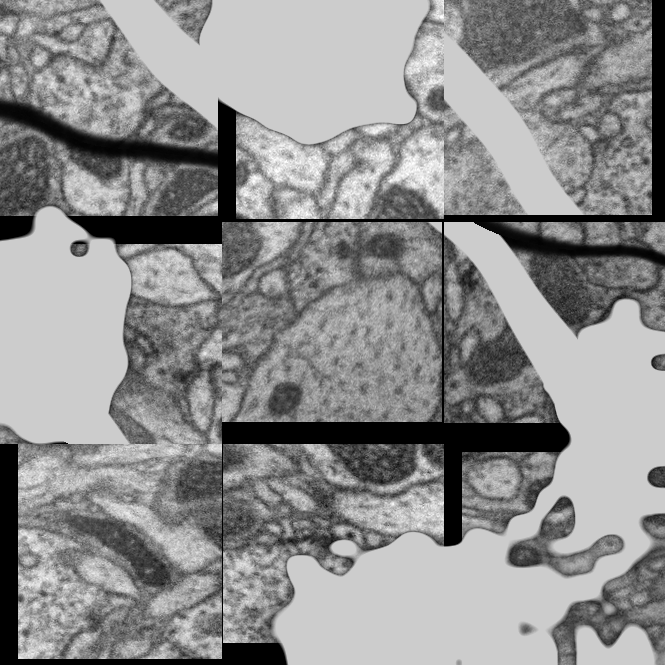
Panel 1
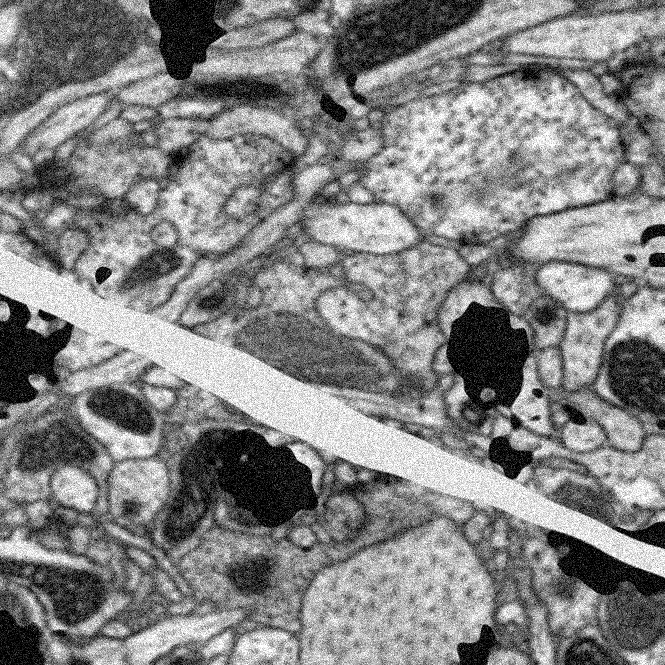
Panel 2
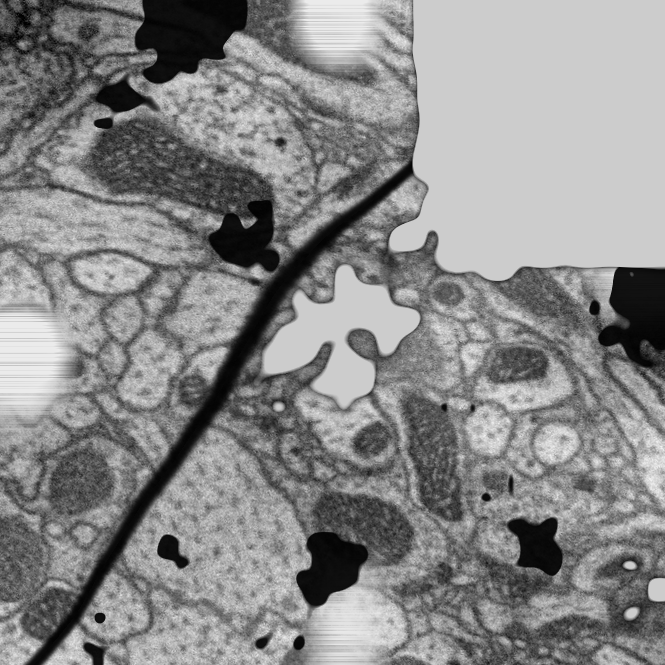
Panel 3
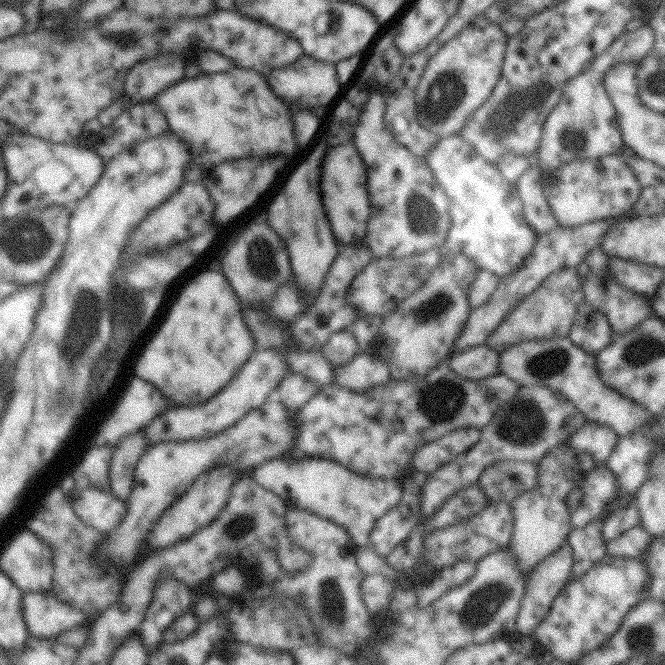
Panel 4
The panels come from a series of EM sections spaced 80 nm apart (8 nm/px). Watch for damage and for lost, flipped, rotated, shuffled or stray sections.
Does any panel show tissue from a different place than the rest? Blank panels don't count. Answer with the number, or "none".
4

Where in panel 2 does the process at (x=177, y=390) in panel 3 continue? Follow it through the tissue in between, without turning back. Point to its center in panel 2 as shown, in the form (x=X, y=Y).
(x=469, y=406)

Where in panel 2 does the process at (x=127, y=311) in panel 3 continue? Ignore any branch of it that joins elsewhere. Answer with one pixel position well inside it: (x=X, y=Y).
(x=549, y=320)

